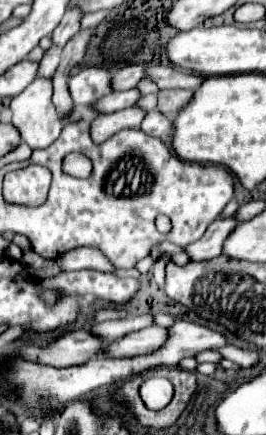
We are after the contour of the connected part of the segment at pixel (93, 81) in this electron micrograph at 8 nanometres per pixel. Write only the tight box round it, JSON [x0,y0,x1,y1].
[69,67,109,105]

